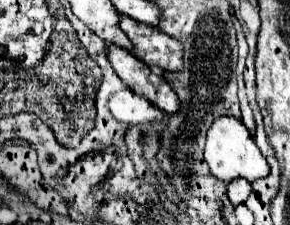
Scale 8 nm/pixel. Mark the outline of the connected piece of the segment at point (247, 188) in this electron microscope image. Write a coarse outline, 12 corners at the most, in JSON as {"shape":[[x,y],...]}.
{"shape":[[248,180],[228,184],[228,198],[234,206],[246,202],[252,192]]}

